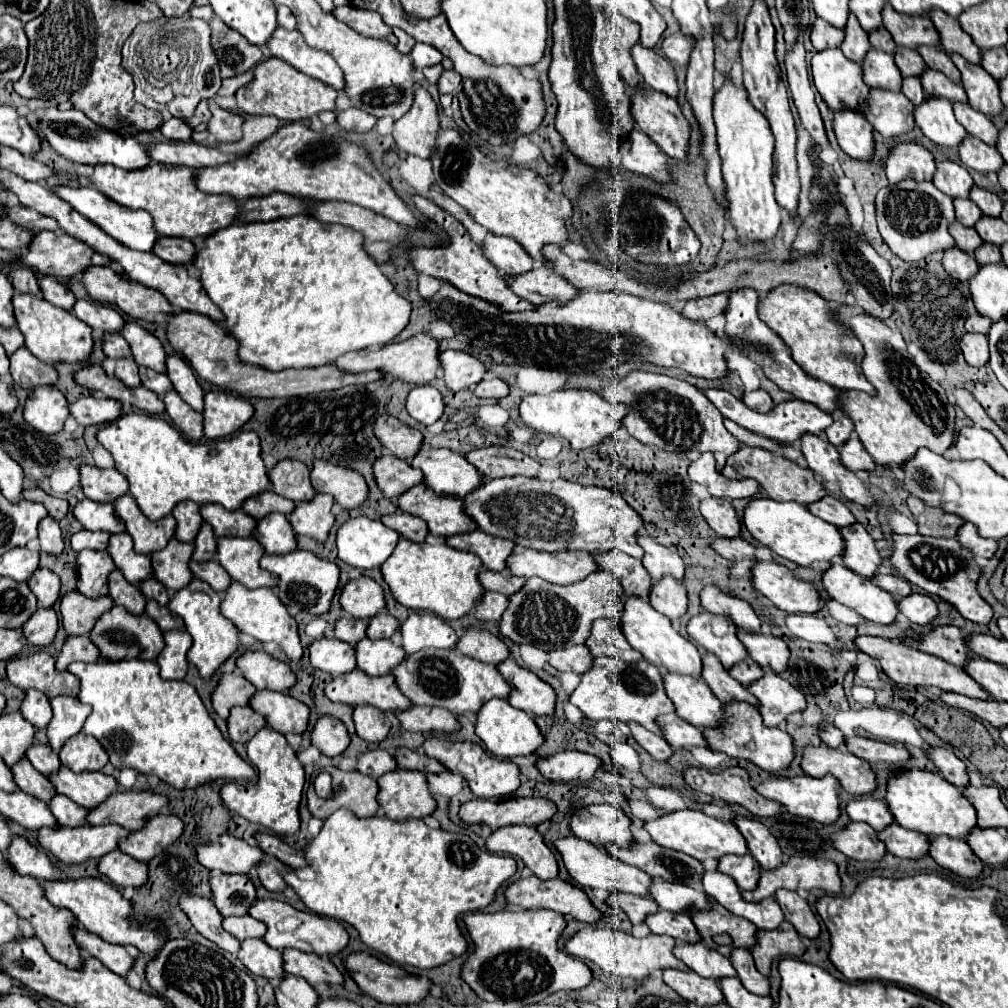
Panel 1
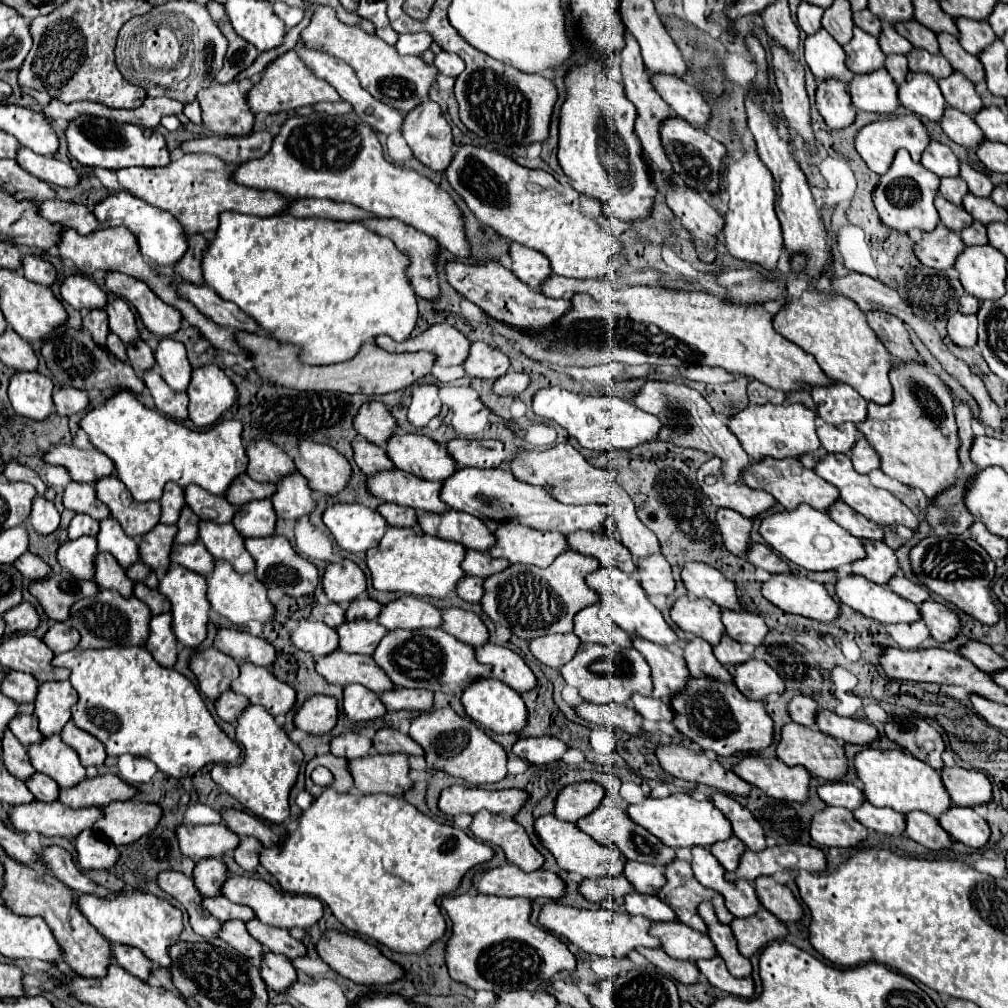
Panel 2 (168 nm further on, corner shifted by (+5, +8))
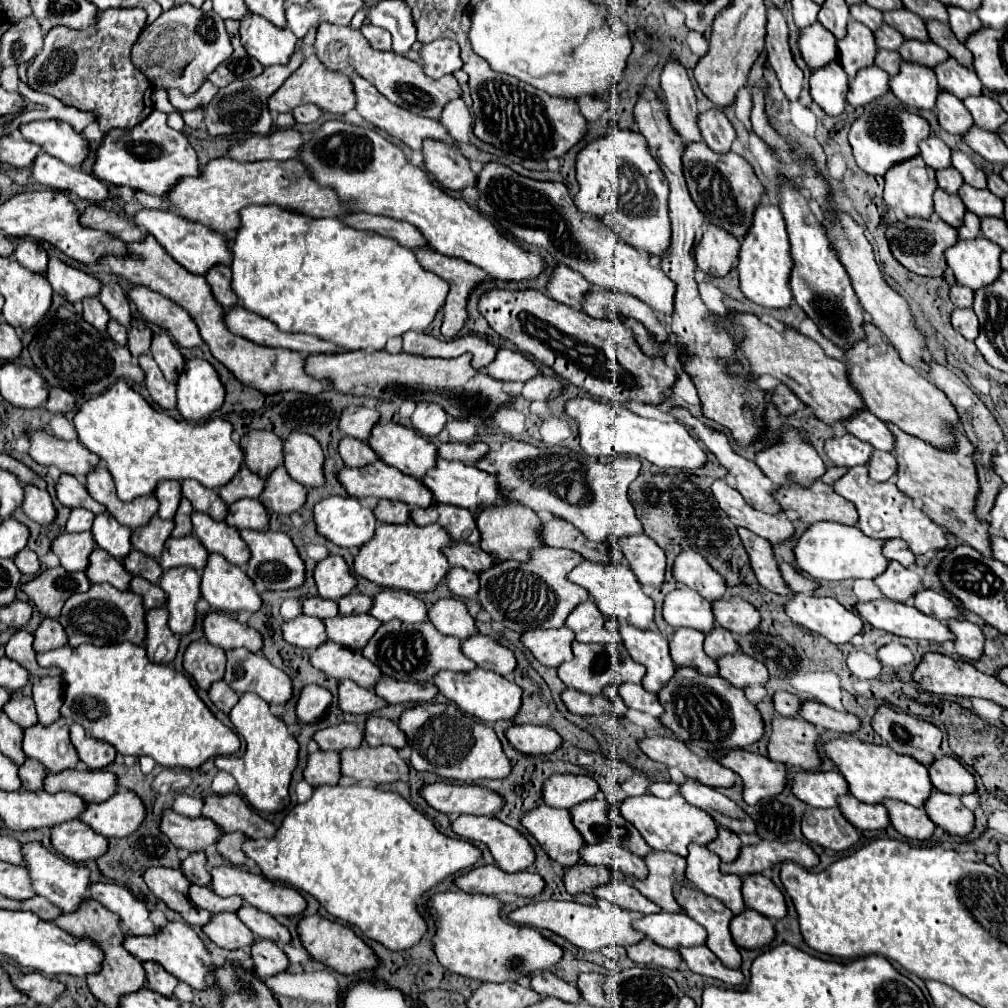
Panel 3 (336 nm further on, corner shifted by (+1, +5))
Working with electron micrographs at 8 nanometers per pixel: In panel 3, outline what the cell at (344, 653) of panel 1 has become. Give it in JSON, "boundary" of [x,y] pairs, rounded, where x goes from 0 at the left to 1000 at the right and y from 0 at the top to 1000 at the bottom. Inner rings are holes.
{"boundary":[[[297,609],[295,613],[281,617],[279,625],[281,625],[281,633],[287,639],[303,645],[313,645],[324,635],[322,619],[316,613],[309,613],[303,609]]]}

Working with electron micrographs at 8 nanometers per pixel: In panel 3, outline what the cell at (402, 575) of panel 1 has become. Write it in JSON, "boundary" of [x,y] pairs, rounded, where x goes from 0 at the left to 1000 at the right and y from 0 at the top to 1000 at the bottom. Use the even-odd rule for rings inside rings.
{"boundary":[[[374,520],[370,536],[358,542],[352,550],[350,563],[356,571],[368,575],[370,579],[376,579],[378,583],[394,583],[410,589],[426,587],[443,569],[445,558],[438,548],[441,542],[447,542],[447,534],[436,520]]]}

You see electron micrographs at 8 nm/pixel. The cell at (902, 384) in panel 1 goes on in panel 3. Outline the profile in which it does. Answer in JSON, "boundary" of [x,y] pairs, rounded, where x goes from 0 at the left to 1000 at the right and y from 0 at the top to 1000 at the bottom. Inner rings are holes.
{"boundary":[[[880,421],[882,427],[888,433],[888,454],[892,460],[890,466],[890,484],[900,490],[906,496],[912,496],[916,500],[916,508],[930,518],[934,524],[941,526],[945,532],[955,536],[959,542],[967,544],[979,554],[983,552],[983,532],[981,532],[981,520],[977,516],[971,516],[965,508],[967,504],[967,492],[971,490],[971,478],[969,478],[969,466],[965,460],[965,440],[959,437],[959,433],[951,427],[949,438],[945,448],[934,448],[926,444],[924,440],[918,440],[916,437],[908,437],[908,433],[898,431],[896,427],[888,425],[886,421]]]}

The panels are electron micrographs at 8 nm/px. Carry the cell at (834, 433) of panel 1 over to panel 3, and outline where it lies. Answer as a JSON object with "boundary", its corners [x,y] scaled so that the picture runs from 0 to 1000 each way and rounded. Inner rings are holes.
{"boundary":[[[838,431],[834,435],[824,435],[818,438],[818,448],[826,456],[828,462],[846,464],[852,460],[860,460],[864,454],[864,440],[854,438],[852,435]]]}

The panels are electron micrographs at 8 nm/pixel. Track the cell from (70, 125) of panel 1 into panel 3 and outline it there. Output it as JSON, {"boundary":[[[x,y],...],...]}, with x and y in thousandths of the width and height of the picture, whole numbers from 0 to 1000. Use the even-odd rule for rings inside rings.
{"boundary":[[[152,109],[146,119],[130,129],[108,129],[96,149],[96,161],[92,165],[94,175],[114,185],[128,185],[158,196],[164,196],[180,177],[197,175],[199,169],[191,145],[180,131],[170,129],[164,119],[164,111]]]}

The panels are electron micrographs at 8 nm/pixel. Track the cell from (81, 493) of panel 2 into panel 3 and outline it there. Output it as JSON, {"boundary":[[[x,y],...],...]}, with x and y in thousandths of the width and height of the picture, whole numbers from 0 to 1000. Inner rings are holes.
{"boundary":[[[68,470],[59,472],[59,476],[55,478],[55,488],[57,488],[57,496],[66,504],[86,504],[92,510],[104,508],[104,504],[88,492],[86,484]]]}

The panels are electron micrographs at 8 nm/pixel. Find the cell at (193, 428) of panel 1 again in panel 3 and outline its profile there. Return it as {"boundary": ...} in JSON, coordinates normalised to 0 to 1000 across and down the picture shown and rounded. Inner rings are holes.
{"boundary":[[[150,351],[138,353],[138,363],[144,369],[144,383],[152,395],[162,407],[172,407],[174,405],[174,381],[166,379],[158,363],[154,361]]]}

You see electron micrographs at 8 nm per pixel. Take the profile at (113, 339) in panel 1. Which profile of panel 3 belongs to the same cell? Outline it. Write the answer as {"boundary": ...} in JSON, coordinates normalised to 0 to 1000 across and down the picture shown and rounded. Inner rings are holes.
{"boundary":[[[86,296],[80,300],[82,302],[82,315],[94,323],[96,327],[104,327],[106,325],[106,319],[108,319],[108,310],[102,306],[102,302],[98,300],[98,296]]]}

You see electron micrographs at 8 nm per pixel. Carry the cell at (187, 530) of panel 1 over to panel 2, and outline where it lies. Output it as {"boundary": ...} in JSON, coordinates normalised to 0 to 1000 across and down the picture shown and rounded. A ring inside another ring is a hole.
{"boundary":[[[166,479],[160,493],[160,519],[174,521],[184,501],[184,487],[176,479]]]}

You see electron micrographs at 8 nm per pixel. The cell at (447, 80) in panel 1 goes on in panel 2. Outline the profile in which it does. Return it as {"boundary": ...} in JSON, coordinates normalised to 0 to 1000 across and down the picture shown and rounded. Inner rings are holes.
{"boundary":[[[438,51],[434,57],[432,57],[432,66],[436,68],[438,74],[443,74],[443,76],[453,76],[459,68],[461,68],[461,63],[455,55],[451,53],[443,53],[443,51]]]}

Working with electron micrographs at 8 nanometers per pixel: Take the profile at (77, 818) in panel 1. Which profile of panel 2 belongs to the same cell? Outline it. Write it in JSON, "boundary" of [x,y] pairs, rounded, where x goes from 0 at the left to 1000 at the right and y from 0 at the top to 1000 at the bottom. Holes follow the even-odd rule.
{"boundary":[[[35,767],[25,777],[37,795],[43,795],[43,797],[59,795],[59,779],[55,779],[55,775],[51,775],[51,771],[47,771],[43,767]]]}

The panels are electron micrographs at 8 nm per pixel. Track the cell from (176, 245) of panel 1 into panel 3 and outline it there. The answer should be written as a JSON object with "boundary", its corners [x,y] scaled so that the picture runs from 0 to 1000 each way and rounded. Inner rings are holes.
{"boundary":[[[213,264],[205,270],[205,280],[211,286],[213,298],[221,306],[231,306],[237,302],[237,296],[233,296],[233,290],[229,290],[229,268],[225,264]]]}

